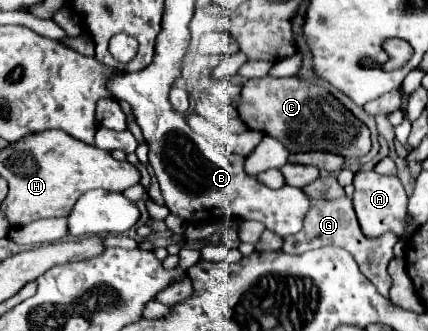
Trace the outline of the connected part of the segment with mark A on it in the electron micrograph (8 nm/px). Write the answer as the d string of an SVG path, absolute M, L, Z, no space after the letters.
M374 170L368 172L356 172L354 176L354 210L360 222L360 228L364 236L368 238L378 238L384 232L394 232L398 240L404 240L404 228L406 228L406 206L408 206L408 196L404 192L402 182L396 176L382 176Z

